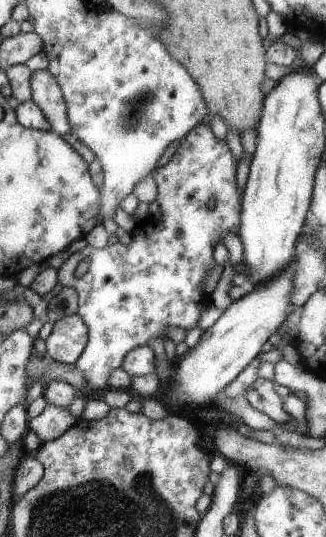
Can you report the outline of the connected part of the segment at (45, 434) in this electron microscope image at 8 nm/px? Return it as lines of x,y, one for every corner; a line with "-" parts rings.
46,404
42,412
26,421
26,430
32,431
41,442
60,437
66,429
74,425
78,418
70,414
67,409
60,409

